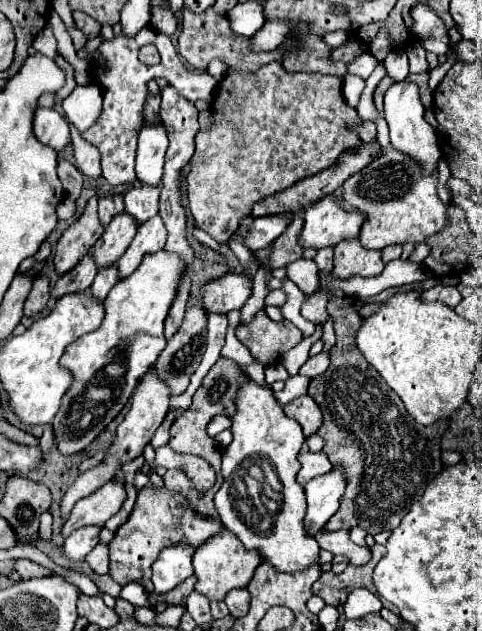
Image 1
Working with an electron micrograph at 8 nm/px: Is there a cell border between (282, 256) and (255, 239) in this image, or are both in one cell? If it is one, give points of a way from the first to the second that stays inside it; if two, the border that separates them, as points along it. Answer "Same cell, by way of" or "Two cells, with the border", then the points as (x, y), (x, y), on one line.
Two cells, with the border (271, 246), (275, 239), (279, 238), (280, 234), (284, 233), (284, 230), (287, 230), (287, 227), (293, 220), (293, 214)

